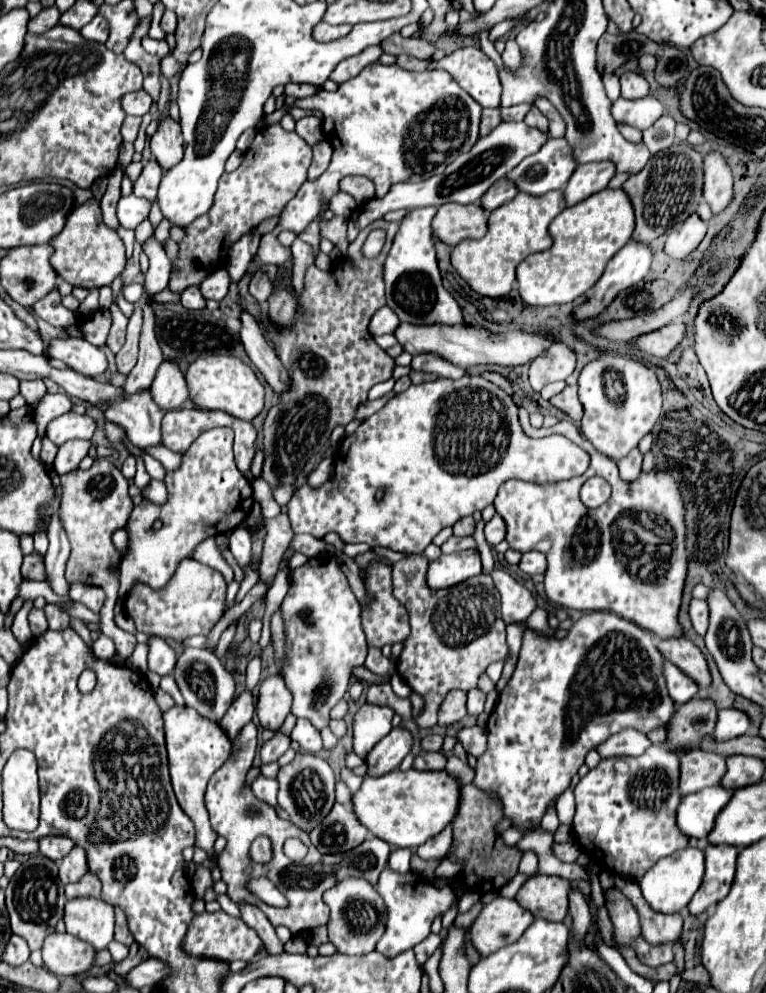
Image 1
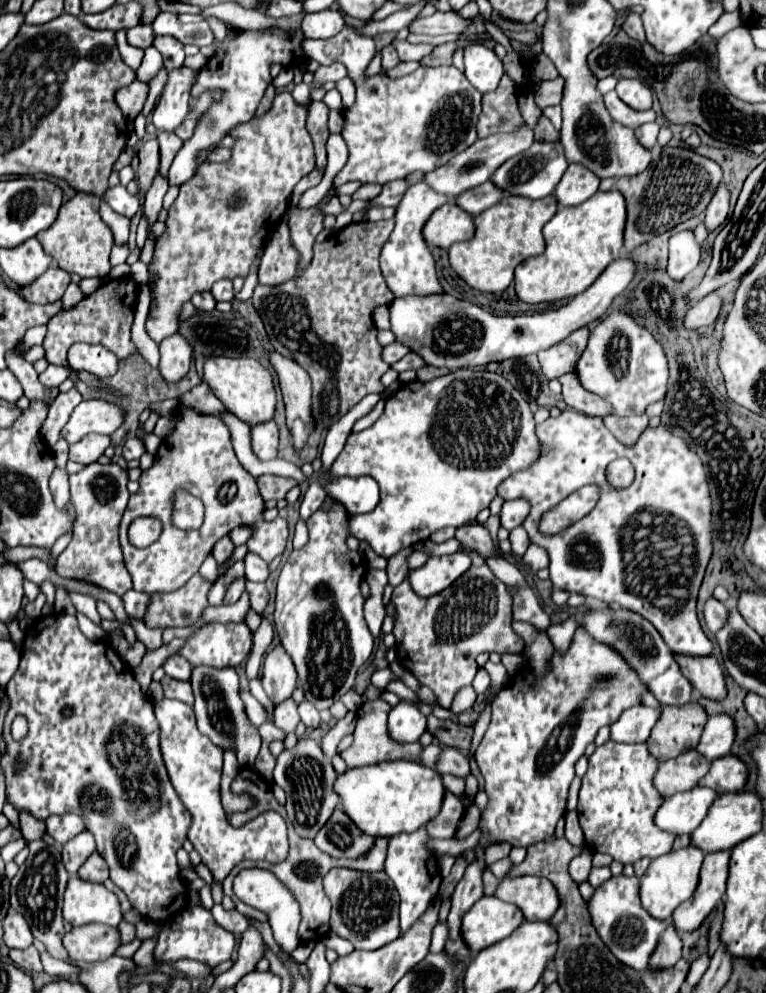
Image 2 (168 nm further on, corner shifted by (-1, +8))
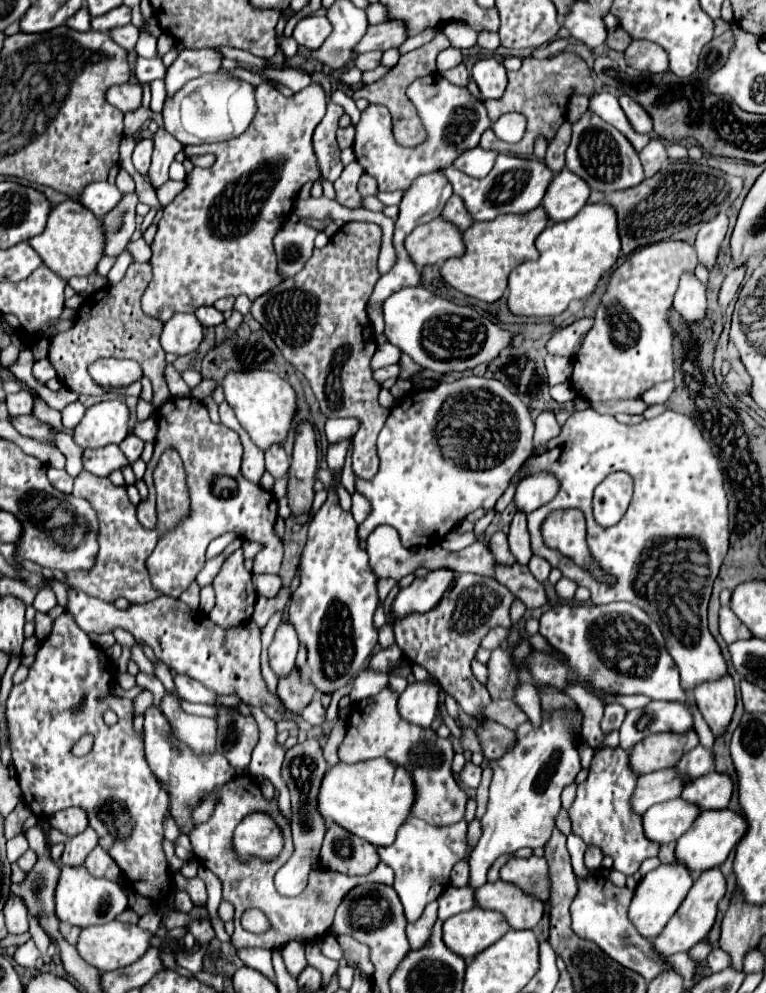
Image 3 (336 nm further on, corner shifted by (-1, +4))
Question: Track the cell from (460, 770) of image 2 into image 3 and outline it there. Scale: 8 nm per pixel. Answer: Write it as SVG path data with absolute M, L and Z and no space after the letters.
M466 761L466 765L462 767L462 771L458 773L462 785L470 787L470 789L476 789L480 785L480 775L482 775L482 769L470 761Z

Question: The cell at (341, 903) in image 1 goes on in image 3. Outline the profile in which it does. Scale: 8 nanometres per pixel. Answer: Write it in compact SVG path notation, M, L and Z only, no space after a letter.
M364 883L344 895L342 903L336 909L332 931L336 935L350 935L356 941L368 945L374 971L380 971L380 975L390 977L392 971L398 967L396 963L400 963L408 953L408 939L404 933L406 925L408 921L404 919L404 911L400 907L400 899L394 887L380 883Z

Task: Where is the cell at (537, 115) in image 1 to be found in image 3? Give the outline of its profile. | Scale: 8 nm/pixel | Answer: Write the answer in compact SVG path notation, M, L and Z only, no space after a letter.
M566 121L560 129L558 129L558 133L556 133L556 137L548 143L548 149L546 149L546 165L552 169L552 171L560 171L562 167L564 167L564 151L566 151L566 147L568 147L568 143L570 143L570 123Z

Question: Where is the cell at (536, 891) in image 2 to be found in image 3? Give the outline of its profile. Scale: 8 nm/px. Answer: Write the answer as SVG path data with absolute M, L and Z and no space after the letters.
M508 881L486 883L480 887L480 891L476 891L476 903L482 909L500 911L512 929L534 929L546 911L546 905L538 897L524 893Z

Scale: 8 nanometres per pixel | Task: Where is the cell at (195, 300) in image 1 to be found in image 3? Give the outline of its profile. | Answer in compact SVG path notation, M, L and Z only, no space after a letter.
M198 307L196 309L196 317L198 317L198 321L202 325L212 325L212 327L216 327L216 325L220 325L224 321L222 313L216 311L214 307Z

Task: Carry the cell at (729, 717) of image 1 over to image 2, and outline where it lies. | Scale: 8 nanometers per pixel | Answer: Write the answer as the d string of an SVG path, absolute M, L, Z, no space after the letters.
M714 715L706 721L696 751L708 761L728 755L734 743L734 721L728 715Z

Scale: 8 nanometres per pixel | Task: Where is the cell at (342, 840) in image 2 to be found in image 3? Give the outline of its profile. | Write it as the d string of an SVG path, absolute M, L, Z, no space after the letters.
M328 821L326 827L328 831L320 849L320 861L326 869L344 875L366 875L380 863L376 847L368 841L332 821Z

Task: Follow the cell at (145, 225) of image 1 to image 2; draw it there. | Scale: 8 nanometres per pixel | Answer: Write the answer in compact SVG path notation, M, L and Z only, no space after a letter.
M152 137L148 141L142 143L140 147L140 167L138 167L138 175L140 175L140 183L142 183L142 193L148 191L156 171L158 171L158 165L160 165L160 153L158 153L158 141Z

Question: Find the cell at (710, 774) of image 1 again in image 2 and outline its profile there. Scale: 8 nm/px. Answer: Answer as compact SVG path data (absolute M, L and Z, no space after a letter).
M692 749L678 755L676 759L668 759L660 763L652 783L662 797L670 797L674 793L696 787L696 783L708 773L708 767L710 761Z

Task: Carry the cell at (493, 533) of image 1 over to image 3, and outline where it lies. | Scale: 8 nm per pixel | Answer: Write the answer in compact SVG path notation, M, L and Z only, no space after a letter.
M534 475L518 485L514 495L514 505L522 513L532 513L540 505L548 503L556 495L556 479L550 475Z

